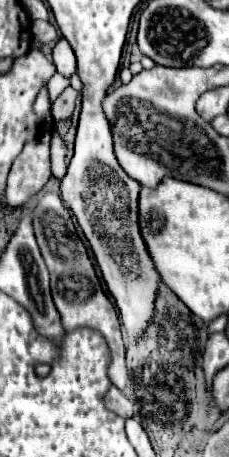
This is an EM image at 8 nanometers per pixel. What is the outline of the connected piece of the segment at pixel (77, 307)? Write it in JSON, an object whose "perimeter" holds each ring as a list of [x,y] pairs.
{"perimeter":[[[48,192],[40,198],[40,202],[34,208],[34,232],[36,232],[36,240],[40,246],[40,252],[46,260],[48,272],[50,272],[50,280],[52,280],[52,298],[54,304],[62,316],[62,324],[64,328],[76,330],[76,328],[92,328],[98,330],[108,348],[110,348],[110,366],[108,366],[108,378],[112,380],[112,384],[120,390],[126,388],[128,384],[128,370],[126,370],[126,362],[124,362],[124,354],[126,354],[126,346],[122,342],[122,334],[120,334],[120,320],[118,320],[118,312],[114,308],[114,304],[110,302],[110,298],[106,296],[106,292],[100,286],[100,280],[96,276],[94,264],[88,256],[88,250],[84,246],[84,242],[80,240],[74,220],[70,216],[70,210],[66,208],[66,204],[60,200],[58,194]]]}

